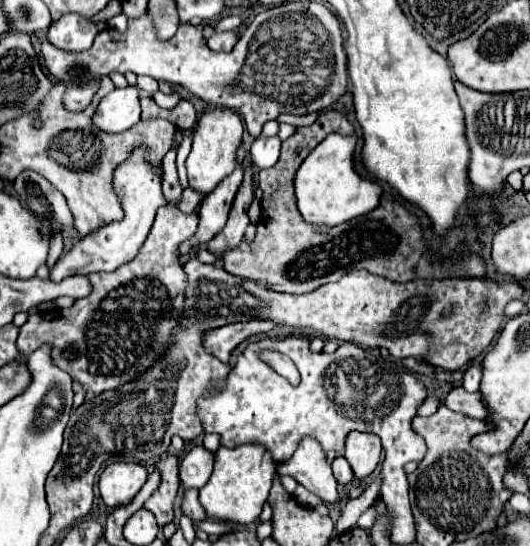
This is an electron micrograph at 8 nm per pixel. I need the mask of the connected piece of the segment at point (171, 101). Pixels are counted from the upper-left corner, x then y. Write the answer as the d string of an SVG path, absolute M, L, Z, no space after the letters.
M156 92L156 94L154 94L154 100L156 100L156 104L158 104L160 108L174 108L174 106L180 102L178 94L166 96L166 94L162 94L162 92Z

